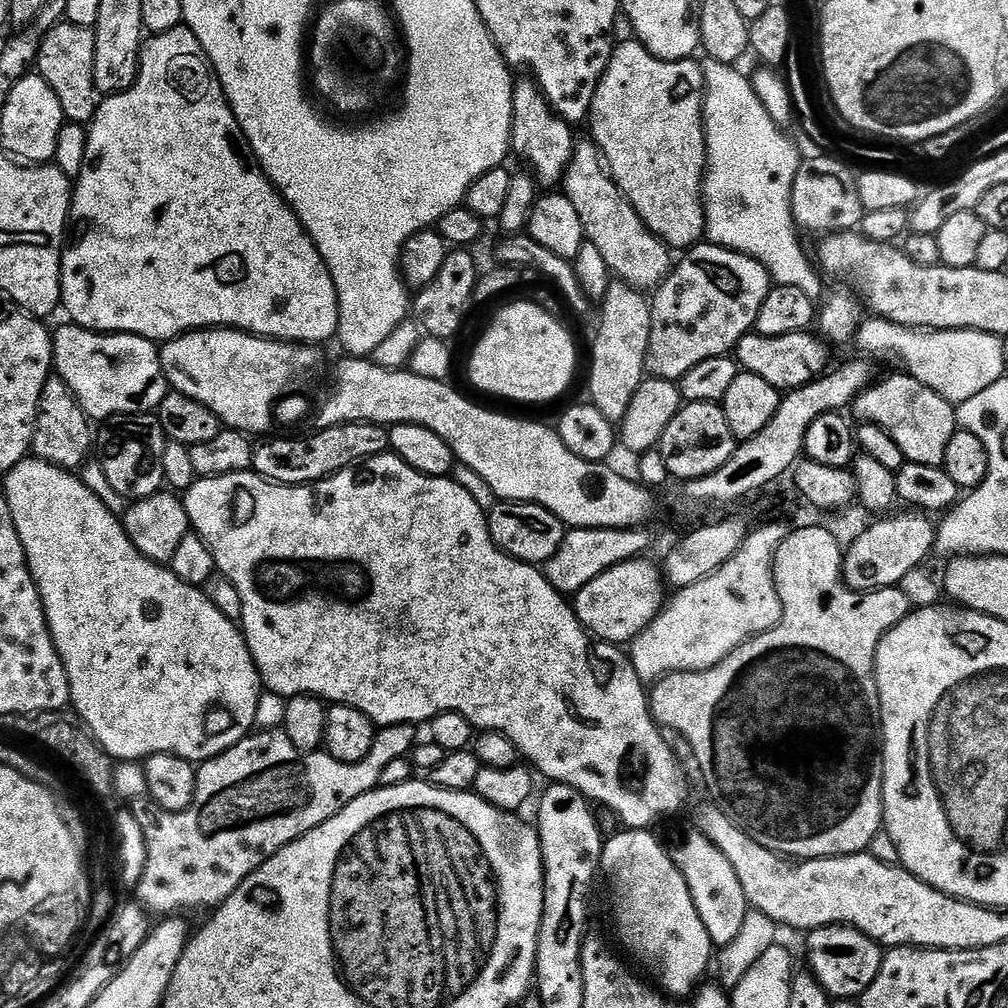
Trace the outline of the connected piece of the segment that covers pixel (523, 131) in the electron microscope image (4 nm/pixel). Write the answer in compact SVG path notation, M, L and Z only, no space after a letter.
M517 79L512 85L512 143L511 151L530 162L541 185L559 185L572 157L574 147L573 125L564 120L544 96L535 79Z

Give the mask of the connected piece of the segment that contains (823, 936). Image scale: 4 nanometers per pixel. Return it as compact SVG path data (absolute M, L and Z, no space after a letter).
M831 924L829 928L814 928L807 933L806 940L808 956L812 959L811 971L816 981L824 987L829 997L837 1001L863 996L874 978L878 978L880 967L884 964L885 949L851 926Z

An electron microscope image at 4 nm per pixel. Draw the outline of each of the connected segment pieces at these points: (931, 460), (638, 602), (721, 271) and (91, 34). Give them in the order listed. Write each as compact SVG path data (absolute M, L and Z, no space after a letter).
M901 374L890 377L882 384L875 383L856 399L854 411L857 421L877 424L882 430L886 430L886 434L890 434L890 438L898 442L898 450L902 450L907 463L944 467L946 448L950 446L950 438L954 438L958 430L957 409L922 382L910 375Z
M637 558L616 564L594 578L594 582L587 584L581 592L575 593L576 617L595 639L597 636L604 644L629 645L656 621L666 603L665 581L662 579L661 569L656 569L650 561L644 559Z
M701 242L683 253L684 261L677 263L668 277L655 289L651 297L652 325L648 347L647 371L657 380L679 382L694 366L706 358L729 355L743 336L755 329L758 310L766 302L770 291L770 277L757 260L719 248L716 244Z
M61 22L44 35L36 59L35 71L46 82L50 82L50 90L58 94L65 121L83 126L91 125L102 99L101 93L96 93L98 85L94 78L95 45L96 34L93 29Z

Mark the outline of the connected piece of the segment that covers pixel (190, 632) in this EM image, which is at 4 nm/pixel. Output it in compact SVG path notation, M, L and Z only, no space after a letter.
M25 458L3 477L2 494L10 506L10 514L14 518L18 538L22 538L22 546L26 550L28 569L44 603L48 629L54 646L62 658L62 666L66 670L66 678L70 686L70 704L73 709L76 707L75 715L81 721L87 722L88 731L95 734L101 748L120 762L127 761L129 758L136 762L144 762L148 757L158 754L181 756L183 760L193 762L203 762L221 756L228 748L245 740L256 728L258 702L262 695L260 671L256 668L248 643L244 640L243 631L238 627L237 621L226 618L226 614L222 614L222 610L218 610L218 606L214 606L214 602L210 602L210 598L197 585L182 582L182 578L175 576L171 567L155 564L153 560L140 553L126 534L121 517L111 512L102 502L102 498L98 498L98 494L90 491L84 485L83 479L72 472L75 471L58 464Z

